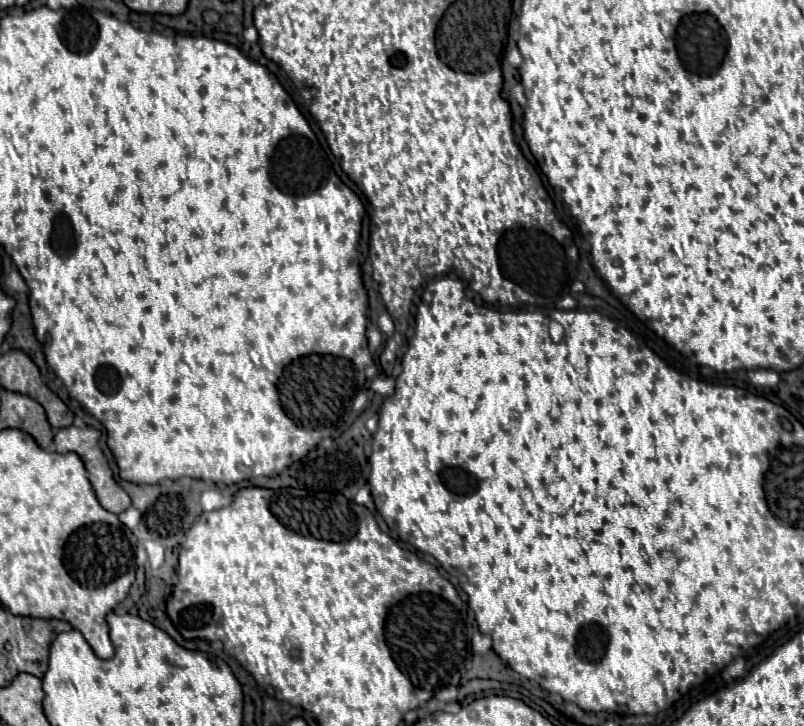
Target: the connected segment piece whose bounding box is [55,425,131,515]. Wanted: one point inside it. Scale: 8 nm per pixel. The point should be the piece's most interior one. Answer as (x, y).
(84, 441)

